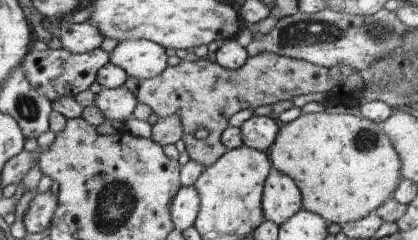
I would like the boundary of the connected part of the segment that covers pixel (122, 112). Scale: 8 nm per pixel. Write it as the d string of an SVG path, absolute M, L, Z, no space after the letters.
M124 84L114 89L103 89L96 95L93 105L103 111L106 118L117 120L121 125L134 114L138 100Z

